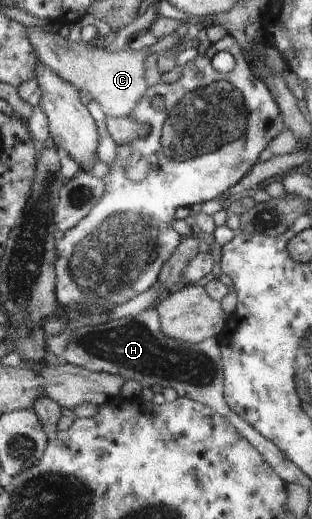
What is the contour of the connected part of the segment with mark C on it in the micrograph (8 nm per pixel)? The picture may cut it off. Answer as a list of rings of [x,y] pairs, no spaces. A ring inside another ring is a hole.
[[[34,26],[28,30],[29,40],[42,65],[75,85],[78,91],[80,89],[90,91],[106,116],[129,117],[148,87],[144,78],[144,59],[149,56],[148,49],[120,50],[120,53],[113,53],[109,51],[108,45],[98,48],[82,40],[71,42],[58,34],[58,31],[50,32],[43,26]]]

